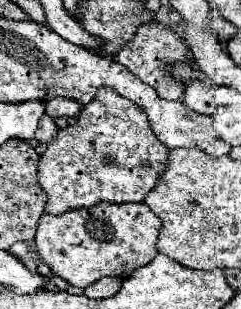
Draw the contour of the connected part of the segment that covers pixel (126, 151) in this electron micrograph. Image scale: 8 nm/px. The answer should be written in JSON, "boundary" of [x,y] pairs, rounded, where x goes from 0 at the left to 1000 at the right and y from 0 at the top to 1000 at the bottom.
{"boundary":[[[411,288],[402,314],[336,353],[320,398],[270,417],[245,417],[237,456],[195,469],[187,495],[162,515],[162,599],[195,631],[187,689],[261,696],[303,676],[386,670],[427,650],[444,657],[585,657],[602,631],[635,612],[668,547],[685,547],[701,482],[643,443],[602,385],[593,353],[544,340],[519,314],[494,314],[461,288]]]}

